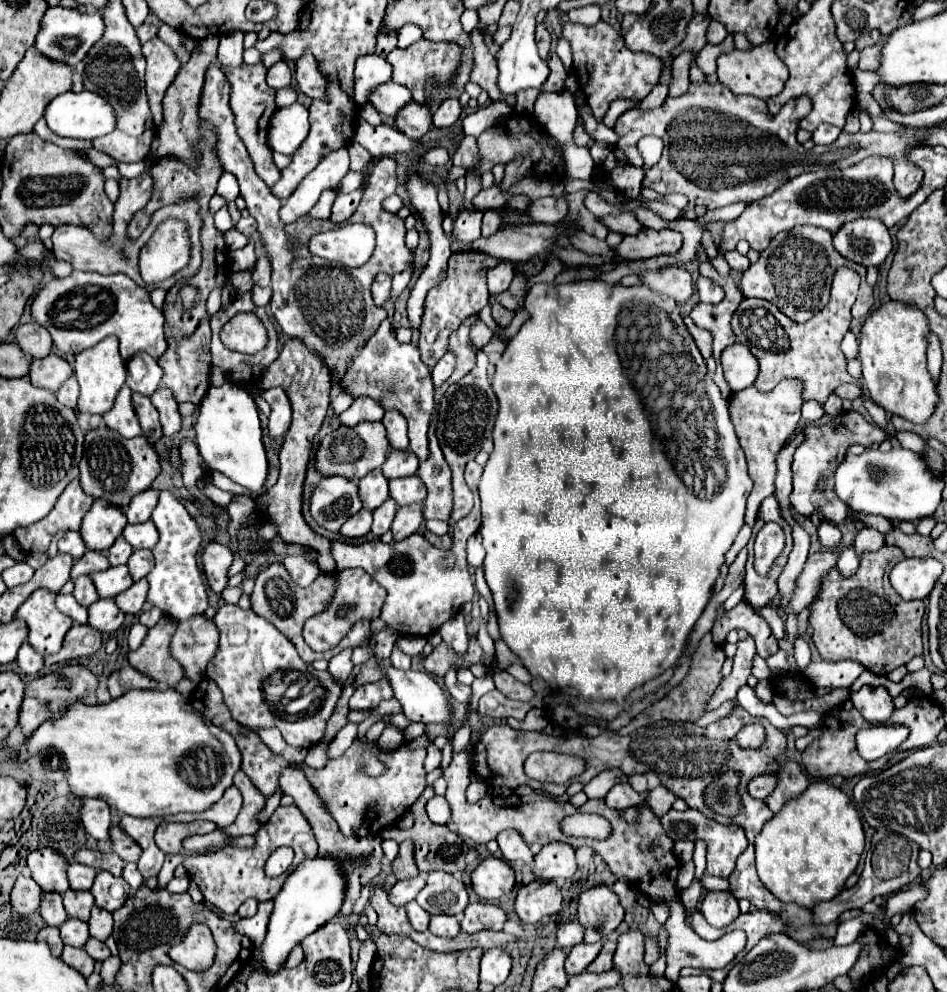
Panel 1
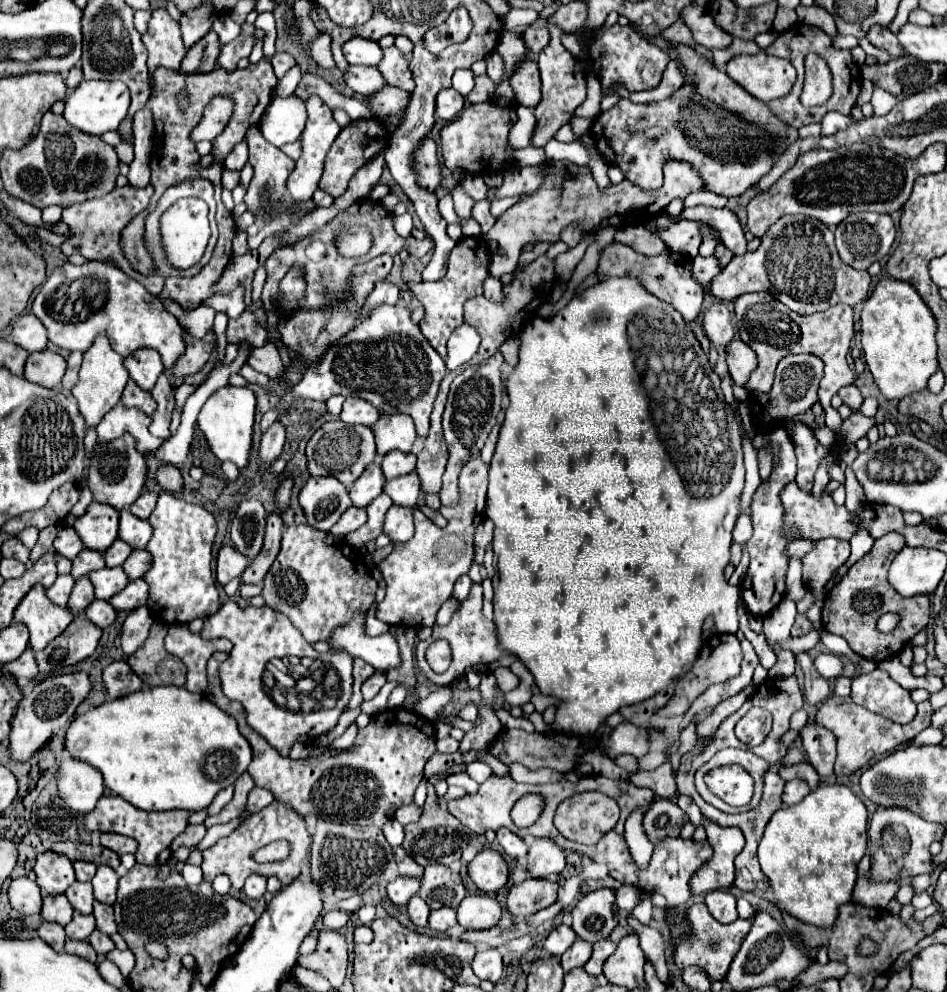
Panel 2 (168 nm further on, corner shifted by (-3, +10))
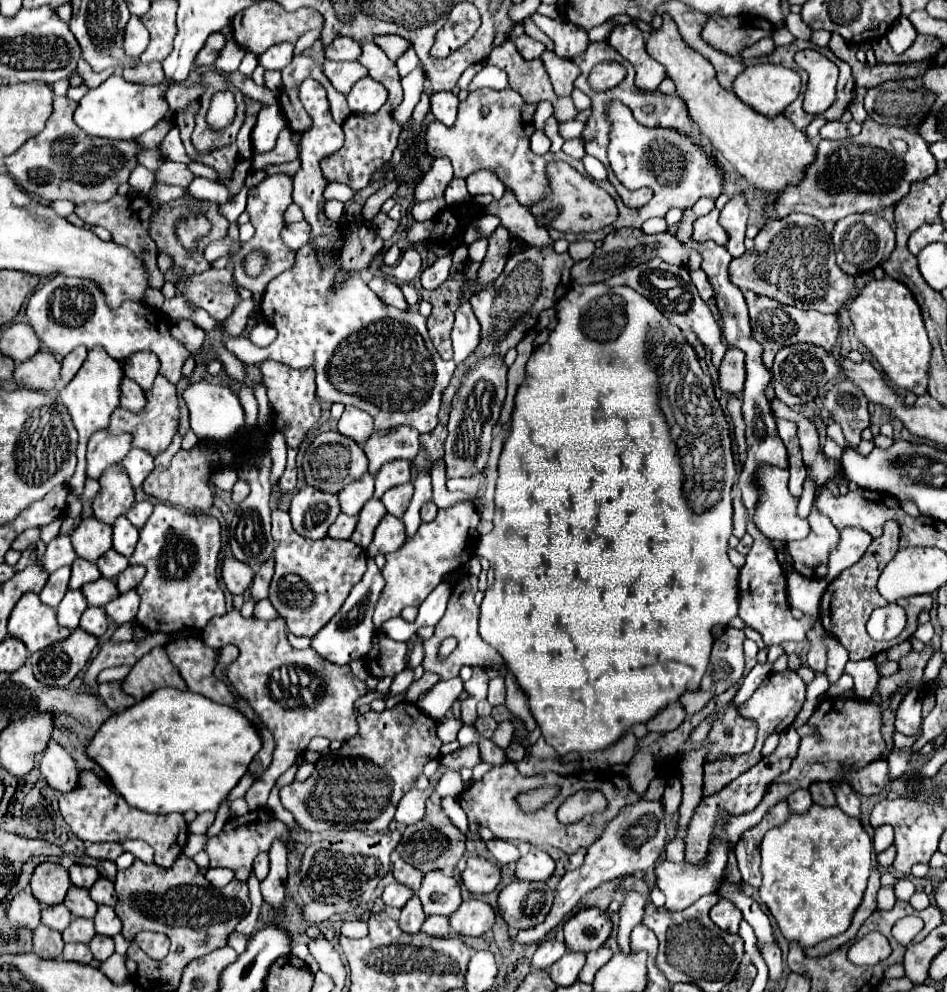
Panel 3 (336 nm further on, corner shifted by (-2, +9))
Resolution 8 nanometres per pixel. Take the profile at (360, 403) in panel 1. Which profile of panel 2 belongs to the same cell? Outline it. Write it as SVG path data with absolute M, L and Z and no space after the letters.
M346 398L340 420L346 424L362 424L372 428L376 424L376 420L380 418L378 410L374 406L370 406L368 402L360 400L360 398Z

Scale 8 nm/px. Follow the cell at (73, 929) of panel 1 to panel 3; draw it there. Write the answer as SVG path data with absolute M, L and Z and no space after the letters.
M73 917L69 927L63 931L63 941L71 943L89 943L93 939L95 931L93 931L93 919L83 919L83 917Z

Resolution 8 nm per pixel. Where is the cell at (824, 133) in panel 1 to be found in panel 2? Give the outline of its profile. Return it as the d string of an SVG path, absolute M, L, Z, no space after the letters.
M828 112L822 118L822 136L832 136L838 130L846 130L848 126L852 126L854 118L844 116L844 114L836 114L836 112Z

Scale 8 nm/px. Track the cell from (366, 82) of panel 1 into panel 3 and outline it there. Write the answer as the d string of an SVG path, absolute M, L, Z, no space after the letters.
M337 37L325 47L325 57L331 61L357 61L361 55L361 43L351 37Z

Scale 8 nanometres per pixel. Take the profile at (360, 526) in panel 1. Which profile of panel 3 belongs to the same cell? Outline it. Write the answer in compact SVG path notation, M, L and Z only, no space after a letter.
M341 513L337 517L337 521L329 527L329 537L333 537L333 539L349 539L351 533L355 531L355 525L357 525L357 517Z

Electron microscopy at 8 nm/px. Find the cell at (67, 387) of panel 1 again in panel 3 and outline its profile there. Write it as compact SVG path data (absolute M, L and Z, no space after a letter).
M77 347L75 351L71 351L69 355L63 357L63 361L61 361L61 383L63 385L67 385L75 377L75 373L81 369L85 357L87 357L85 347Z

